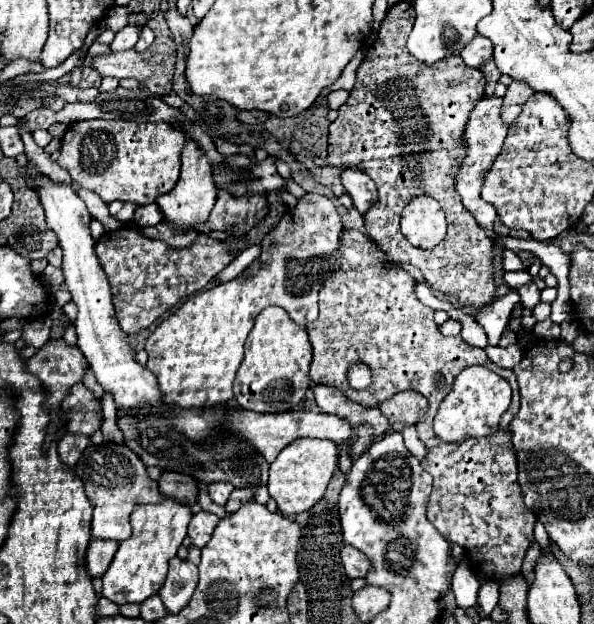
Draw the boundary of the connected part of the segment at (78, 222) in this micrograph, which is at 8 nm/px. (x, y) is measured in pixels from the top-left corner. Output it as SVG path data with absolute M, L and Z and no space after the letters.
M35 170L31 178L35 180L35 190L45 210L47 228L51 228L57 234L63 250L65 286L73 294L73 302L79 308L79 316L75 322L77 346L89 360L99 384L105 388L105 392L111 392L115 396L117 406L125 412L133 412L141 408L145 402L157 408L167 408L165 404L161 404L155 376L151 376L151 372L147 372L145 366L139 366L135 362L135 352L129 348L127 334L119 328L119 322L111 304L111 288L95 256L95 240L91 238L91 232L89 232L91 214L87 212L85 202L77 196L77 192L71 186L57 184L39 170Z

